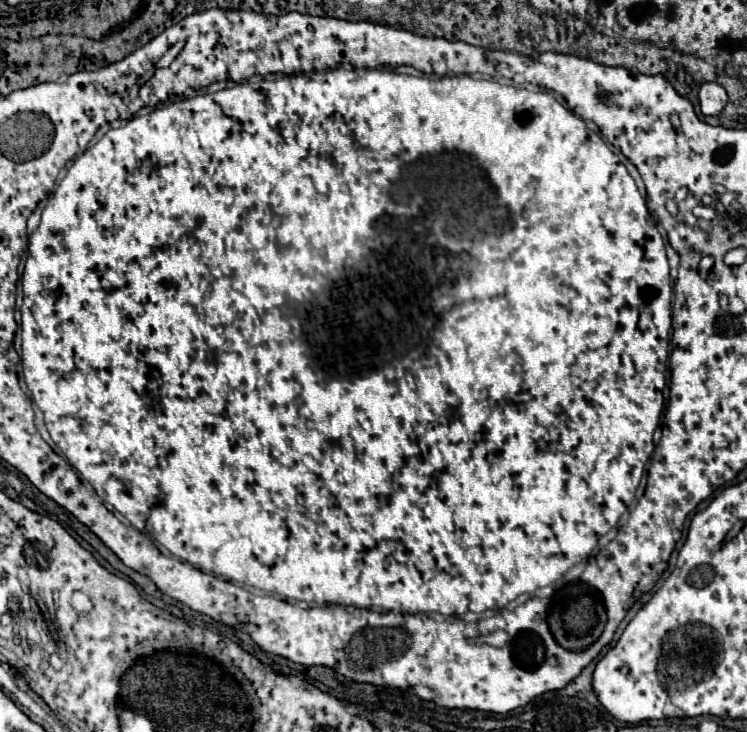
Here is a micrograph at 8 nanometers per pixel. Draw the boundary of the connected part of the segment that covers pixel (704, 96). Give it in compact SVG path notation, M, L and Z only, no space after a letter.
M704 83L700 87L700 109L704 115L718 115L728 103L728 93L718 83Z

